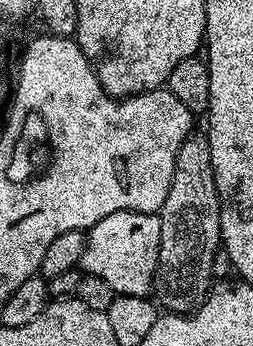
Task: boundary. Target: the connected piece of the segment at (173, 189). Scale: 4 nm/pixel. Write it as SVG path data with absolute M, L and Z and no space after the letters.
M193 132L184 142L176 156L174 175L170 183L170 195L158 214L160 218L160 250L156 264L155 292L160 292L159 304L169 313L192 313L208 300L208 291L214 284L211 267L214 257L222 249L220 239L220 196L212 174L212 160L207 136Z

